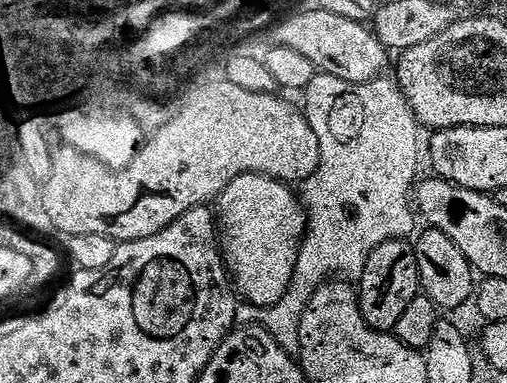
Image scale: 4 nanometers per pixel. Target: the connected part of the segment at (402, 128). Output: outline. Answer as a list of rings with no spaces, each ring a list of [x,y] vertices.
[[[318,72],[312,77],[310,84],[302,92],[302,98],[304,98],[302,113],[304,117],[308,119],[310,128],[314,128],[314,136],[318,136],[318,144],[320,145],[320,166],[302,184],[302,201],[306,207],[308,216],[308,229],[306,231],[304,244],[300,248],[296,272],[292,277],[292,287],[288,289],[284,299],[276,306],[269,306],[264,309],[256,308],[251,311],[251,321],[256,324],[263,323],[266,329],[275,336],[277,342],[289,352],[299,351],[300,317],[304,315],[307,304],[309,300],[312,299],[312,293],[333,276],[352,276],[348,274],[359,276],[363,274],[364,266],[368,262],[368,257],[374,252],[374,248],[378,248],[384,242],[391,240],[391,238],[407,239],[409,237],[408,233],[415,228],[416,222],[418,223],[417,215],[414,213],[414,187],[418,182],[416,169],[420,166],[420,133],[422,133],[422,127],[416,120],[416,113],[412,111],[411,106],[408,105],[408,98],[404,94],[404,91],[400,89],[395,81],[384,81],[385,80],[377,80],[375,82],[347,82],[333,74]]]

